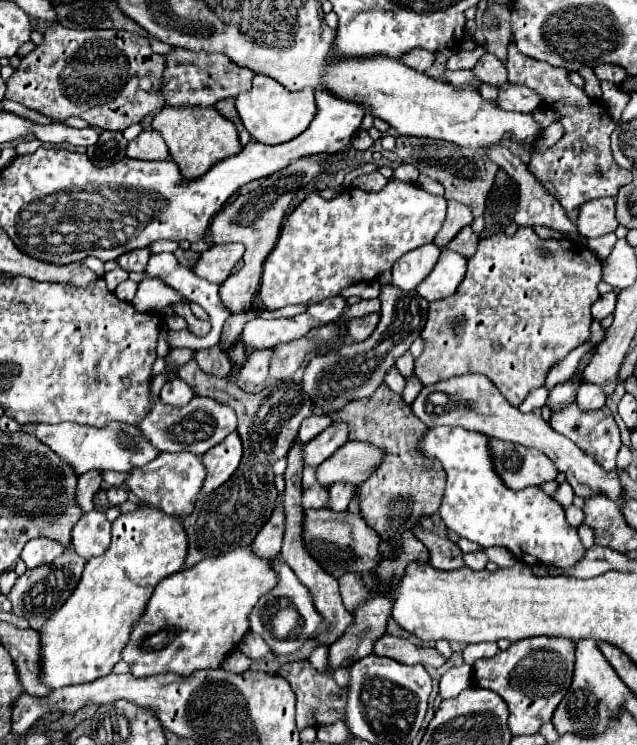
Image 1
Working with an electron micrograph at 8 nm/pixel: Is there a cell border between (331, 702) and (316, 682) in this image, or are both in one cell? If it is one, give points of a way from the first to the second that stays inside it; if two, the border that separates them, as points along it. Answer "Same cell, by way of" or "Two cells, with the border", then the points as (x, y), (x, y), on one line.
Same cell, by way of (322, 692)

